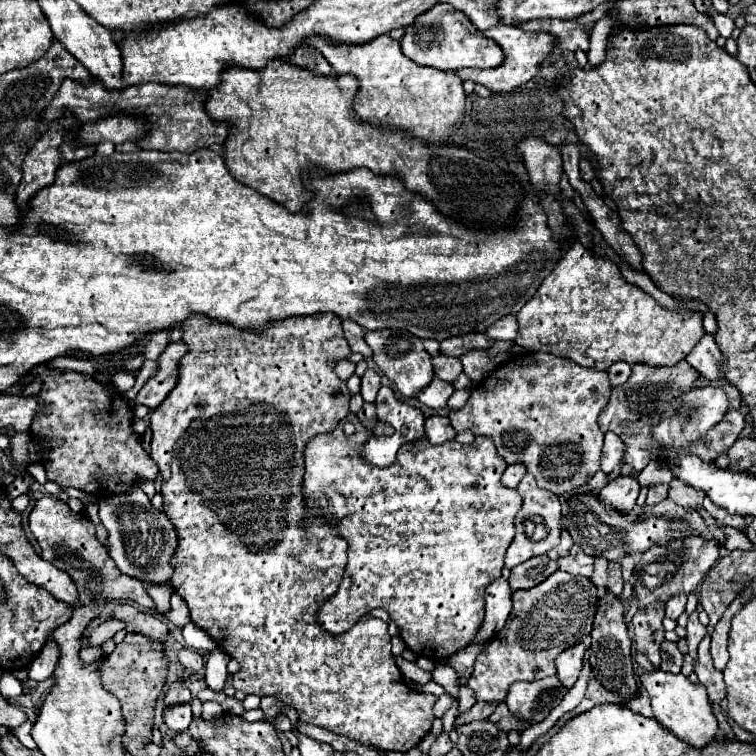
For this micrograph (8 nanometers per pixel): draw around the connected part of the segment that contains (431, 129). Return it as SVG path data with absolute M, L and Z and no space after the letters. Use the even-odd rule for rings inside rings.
M311 35L305 43L319 49L335 73L351 73L359 79L361 89L355 97L355 111L365 121L373 125L399 125L399 129L407 131L411 137L419 137L435 145L447 141L457 129L465 107L461 79L451 71L447 73L413 63L403 55L399 41L389 35L379 35L361 45L331 43L331 39L323 35Z

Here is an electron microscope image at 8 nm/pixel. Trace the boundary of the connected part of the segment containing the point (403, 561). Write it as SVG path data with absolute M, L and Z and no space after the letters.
M349 413L331 433L315 435L305 445L305 507L327 517L349 545L345 579L339 591L321 605L317 619L329 633L337 635L351 629L361 615L383 607L397 623L407 647L419 657L439 663L473 643L483 623L485 589L501 577L505 551L515 535L513 519L521 509L521 497L515 489L501 485L507 463L499 457L491 437L479 435L471 445L457 441L431 445L423 437L405 443L393 465L375 467L361 459L368 434L357 415Z

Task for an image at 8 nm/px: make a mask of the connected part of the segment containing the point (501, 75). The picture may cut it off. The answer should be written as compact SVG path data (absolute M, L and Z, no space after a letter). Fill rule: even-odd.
M495 25L491 29L485 31L485 35L493 41L497 41L505 53L505 63L501 67L495 69L477 69L477 71L467 71L467 69L459 69L457 75L463 81L475 81L485 85L487 89L491 89L493 93L503 93L503 91L511 91L527 81L531 81L537 75L537 69L541 67L541 63L553 53L557 37L555 33L543 33L543 31L523 31L519 27L507 27L507 25Z

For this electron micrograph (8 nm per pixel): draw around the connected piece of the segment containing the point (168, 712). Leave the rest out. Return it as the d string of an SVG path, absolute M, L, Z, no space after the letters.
M189 703L165 707L165 711L163 711L163 721L169 725L169 729L173 729L173 731L177 731L177 733L187 731L187 727L189 727L189 723L191 723L191 707L189 707Z

